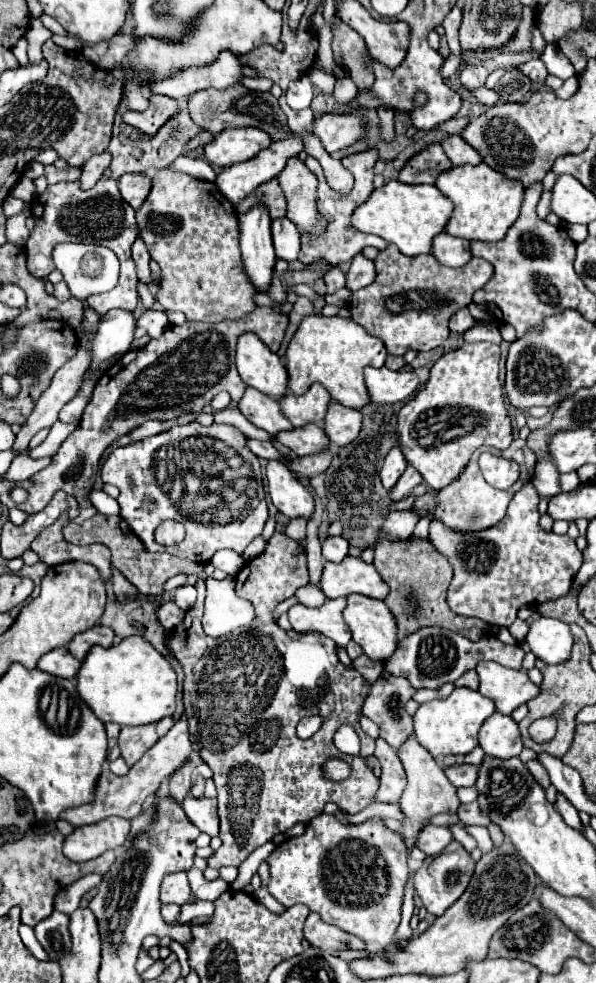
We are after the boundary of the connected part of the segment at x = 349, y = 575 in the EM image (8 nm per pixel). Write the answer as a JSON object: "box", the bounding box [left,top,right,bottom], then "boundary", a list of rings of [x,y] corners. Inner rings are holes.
{"box":[319,556,389,600],"boundary":[[[347,556],[339,564],[325,562],[319,586],[331,600],[349,594],[363,594],[367,598],[385,600],[389,594],[389,586],[379,578],[375,566],[365,564],[361,558],[355,556]]]}

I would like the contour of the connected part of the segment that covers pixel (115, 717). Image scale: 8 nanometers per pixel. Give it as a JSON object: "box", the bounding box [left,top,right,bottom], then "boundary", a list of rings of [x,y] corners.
{"box":[77,636,177,726],"boundary":[[[129,636],[111,648],[97,646],[89,650],[77,674],[77,690],[99,720],[141,726],[175,714],[177,674],[169,660],[149,646],[145,638]]]}

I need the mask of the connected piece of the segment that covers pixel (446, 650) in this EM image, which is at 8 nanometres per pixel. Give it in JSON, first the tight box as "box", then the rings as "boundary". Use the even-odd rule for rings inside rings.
{"box":[385,626,525,688],"boundary":[[[425,626],[419,628],[415,634],[405,636],[399,642],[397,654],[393,654],[393,658],[389,658],[389,662],[385,664],[385,670],[393,676],[405,676],[413,688],[439,688],[447,682],[455,682],[459,676],[463,676],[467,670],[473,670],[479,662],[483,660],[491,660],[497,662],[501,666],[507,668],[521,668],[521,660],[523,660],[525,652],[521,650],[521,646],[507,646],[503,642],[499,642],[495,636],[485,636],[477,642],[467,640],[465,636],[451,632],[447,628],[439,628],[439,626]]]}

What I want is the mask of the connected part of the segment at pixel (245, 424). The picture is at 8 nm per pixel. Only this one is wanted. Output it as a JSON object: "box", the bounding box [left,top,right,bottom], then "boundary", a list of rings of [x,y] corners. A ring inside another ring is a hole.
{"box":[215,406,271,440],"boundary":[[[229,406],[229,408],[221,410],[221,412],[215,412],[215,422],[231,424],[231,426],[239,428],[243,434],[247,434],[249,438],[259,438],[259,440],[269,440],[271,438],[263,430],[257,430],[257,426],[251,426],[251,422],[239,412],[237,406]]]}

